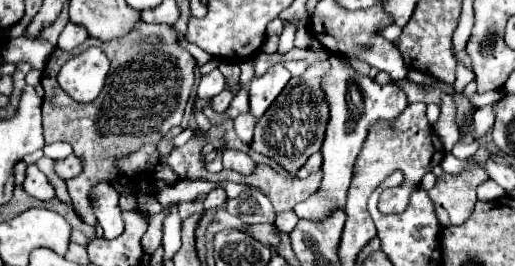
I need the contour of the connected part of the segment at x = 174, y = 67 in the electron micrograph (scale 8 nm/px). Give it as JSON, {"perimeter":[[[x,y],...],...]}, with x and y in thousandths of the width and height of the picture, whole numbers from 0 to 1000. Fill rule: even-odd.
{"perimeter":[[[270,79],[262,109],[231,147],[196,154],[184,139],[173,139],[157,184],[188,169],[204,192],[204,207],[216,229],[216,267],[208,282],[208,312],[196,342],[196,357],[181,387],[150,387],[142,372],[130,372],[130,357],[111,327],[111,267],[118,244],[150,207],[150,192],[118,192],[115,177],[103,184],[103,199],[91,222],[80,320],[87,335],[83,365],[83,508],[87,538],[126,530],[142,553],[142,575],[165,613],[165,643],[153,665],[130,680],[134,733],[142,748],[142,778],[150,808],[173,838],[184,846],[188,823],[181,808],[177,763],[173,763],[173,711],[188,680],[208,680],[216,658],[227,650],[219,605],[223,590],[250,583],[254,568],[270,560],[278,538],[309,538],[317,508],[328,500],[336,470],[351,462],[355,410],[363,395],[363,365],[375,327],[375,259],[379,222],[367,192],[344,169],[344,117],[332,94],[285,94]],[[285,124],[309,124],[320,162],[313,177],[289,177],[289,169],[266,169]]]}

